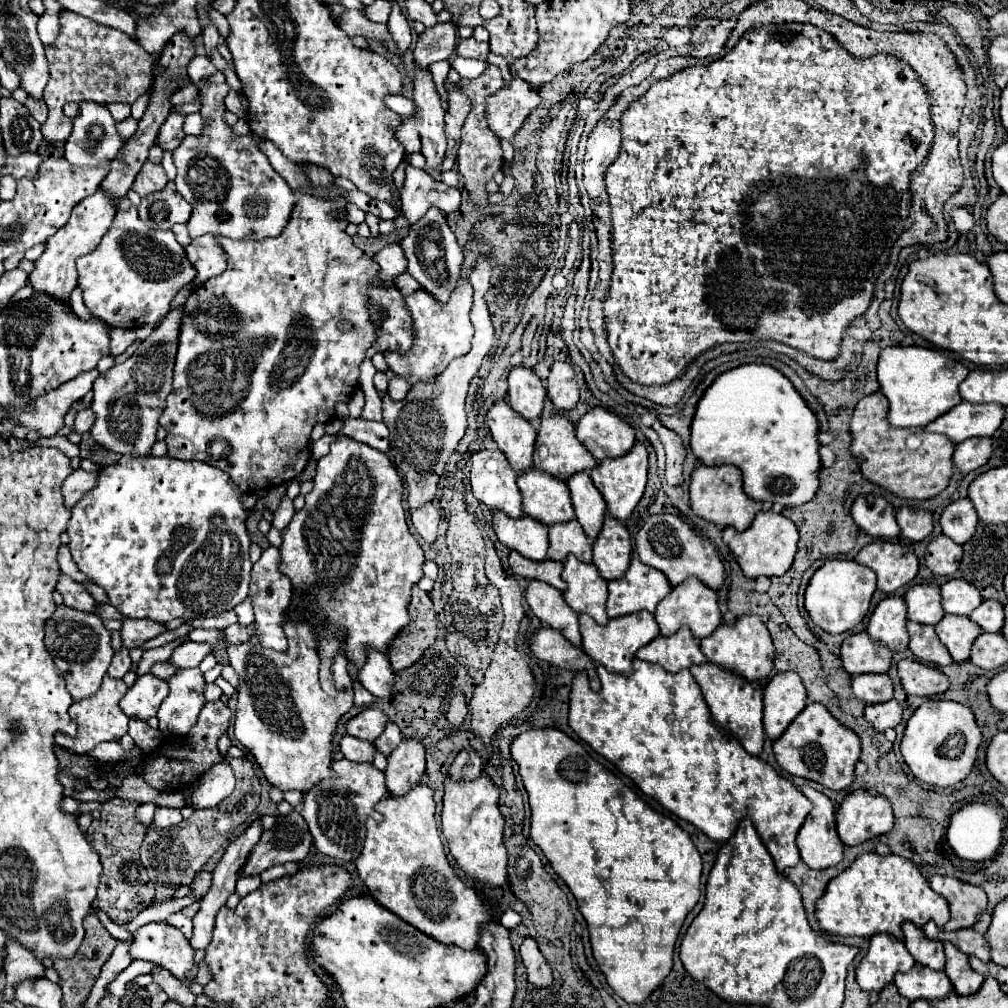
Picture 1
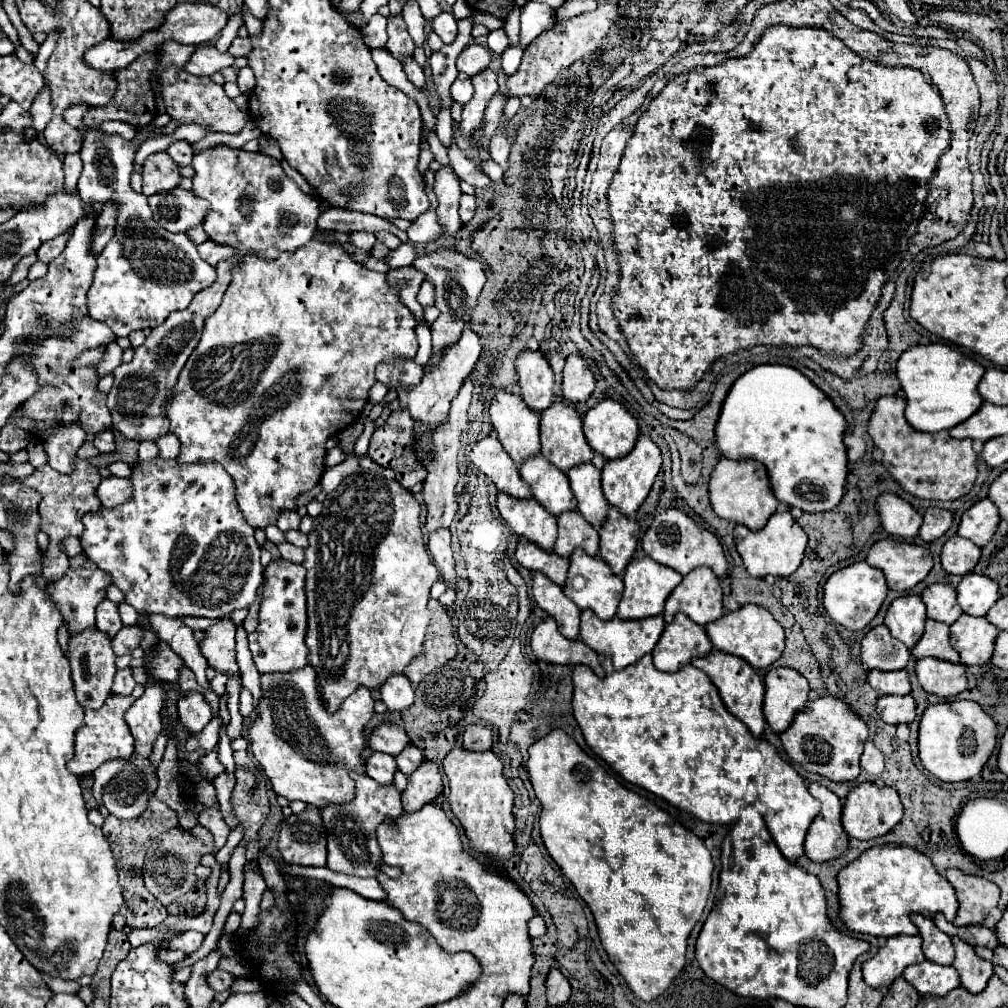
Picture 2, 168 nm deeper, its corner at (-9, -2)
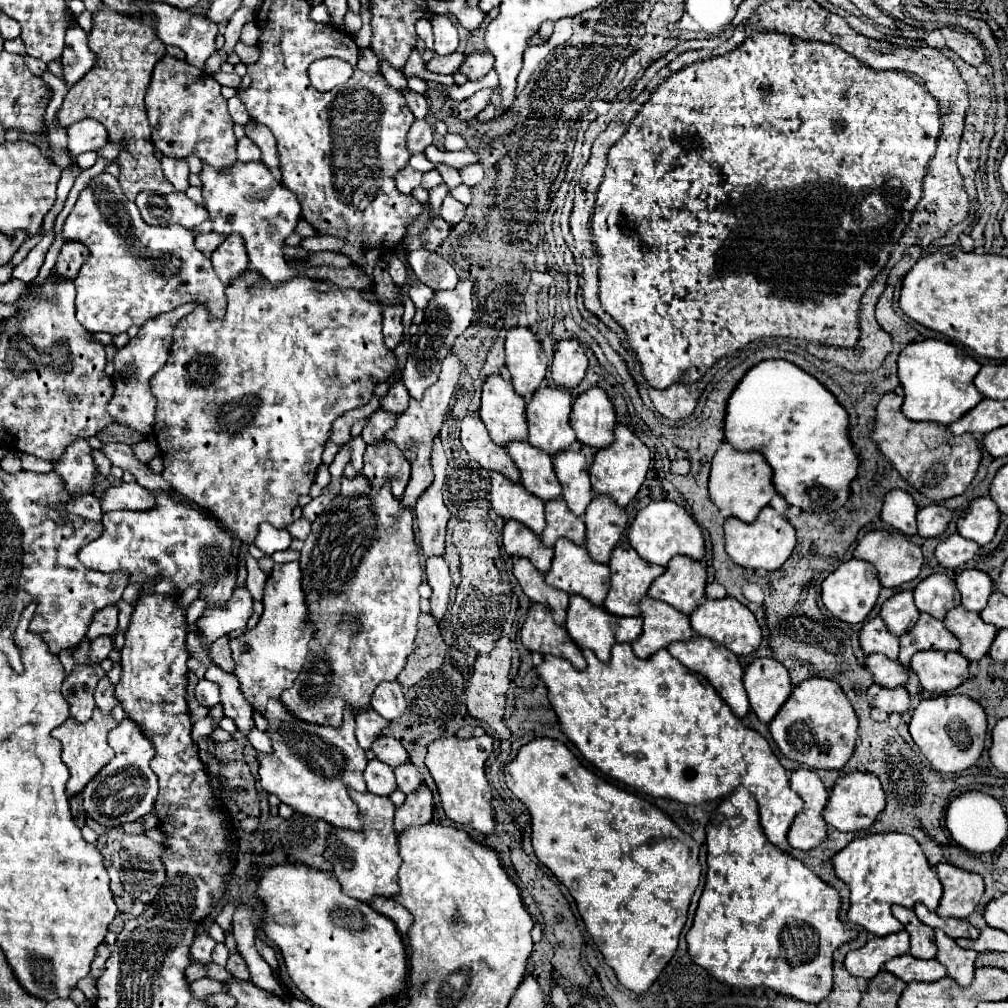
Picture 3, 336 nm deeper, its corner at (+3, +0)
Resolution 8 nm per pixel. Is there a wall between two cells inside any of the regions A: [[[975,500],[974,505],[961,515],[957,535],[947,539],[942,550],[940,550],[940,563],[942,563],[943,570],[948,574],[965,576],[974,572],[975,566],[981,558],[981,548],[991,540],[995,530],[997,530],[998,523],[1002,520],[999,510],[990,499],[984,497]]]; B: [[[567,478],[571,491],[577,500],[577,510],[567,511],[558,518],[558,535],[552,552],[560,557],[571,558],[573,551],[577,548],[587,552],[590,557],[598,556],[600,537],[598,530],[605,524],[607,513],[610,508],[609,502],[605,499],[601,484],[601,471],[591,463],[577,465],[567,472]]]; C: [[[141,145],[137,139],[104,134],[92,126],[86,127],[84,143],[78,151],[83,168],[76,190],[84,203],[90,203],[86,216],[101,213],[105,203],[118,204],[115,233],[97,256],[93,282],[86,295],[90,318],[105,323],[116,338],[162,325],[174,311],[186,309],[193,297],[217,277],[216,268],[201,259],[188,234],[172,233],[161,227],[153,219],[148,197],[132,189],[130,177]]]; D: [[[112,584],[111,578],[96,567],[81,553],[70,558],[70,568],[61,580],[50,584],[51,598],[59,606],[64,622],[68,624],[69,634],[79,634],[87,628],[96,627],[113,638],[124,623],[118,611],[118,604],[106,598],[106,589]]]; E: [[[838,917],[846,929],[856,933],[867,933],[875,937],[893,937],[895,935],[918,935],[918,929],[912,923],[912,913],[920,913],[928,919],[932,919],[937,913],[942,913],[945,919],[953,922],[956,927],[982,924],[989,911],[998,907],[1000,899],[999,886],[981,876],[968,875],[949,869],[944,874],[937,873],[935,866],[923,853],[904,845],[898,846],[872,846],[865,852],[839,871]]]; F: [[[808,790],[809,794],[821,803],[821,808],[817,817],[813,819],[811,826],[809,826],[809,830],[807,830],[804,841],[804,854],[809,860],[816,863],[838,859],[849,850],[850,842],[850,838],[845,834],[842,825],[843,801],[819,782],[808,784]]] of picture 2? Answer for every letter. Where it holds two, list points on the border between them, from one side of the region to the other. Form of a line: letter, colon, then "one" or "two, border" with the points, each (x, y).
A: two, border (956, 535), (970, 539), (980, 548)
B: two, border (578, 509), (580, 514), (597, 530)
C: one
D: two, border (105, 597), (95, 608), (95, 626)
E: two, border (944, 874), (944, 878), (954, 890), (957, 899), (957, 911), (952, 921)
F: one

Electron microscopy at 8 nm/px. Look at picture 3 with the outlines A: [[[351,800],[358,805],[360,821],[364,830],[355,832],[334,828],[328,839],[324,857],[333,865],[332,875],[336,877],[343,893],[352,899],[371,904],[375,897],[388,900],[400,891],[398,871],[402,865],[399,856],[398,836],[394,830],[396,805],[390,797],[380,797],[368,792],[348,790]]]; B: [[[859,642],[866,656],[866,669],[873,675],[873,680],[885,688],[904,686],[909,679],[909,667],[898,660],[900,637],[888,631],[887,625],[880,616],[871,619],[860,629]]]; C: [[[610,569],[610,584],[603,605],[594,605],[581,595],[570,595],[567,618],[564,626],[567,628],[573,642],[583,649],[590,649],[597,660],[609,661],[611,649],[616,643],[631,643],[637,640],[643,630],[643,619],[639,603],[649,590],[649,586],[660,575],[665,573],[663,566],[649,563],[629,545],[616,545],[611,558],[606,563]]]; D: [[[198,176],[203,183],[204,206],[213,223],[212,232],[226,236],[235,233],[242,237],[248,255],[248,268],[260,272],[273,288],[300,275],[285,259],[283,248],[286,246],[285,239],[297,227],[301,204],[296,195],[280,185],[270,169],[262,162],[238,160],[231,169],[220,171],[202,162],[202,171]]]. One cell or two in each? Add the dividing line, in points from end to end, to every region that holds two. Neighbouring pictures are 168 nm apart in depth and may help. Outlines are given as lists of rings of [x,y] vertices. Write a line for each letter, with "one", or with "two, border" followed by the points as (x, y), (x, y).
A: one
B: two, border (865, 655), (880, 652), (890, 659), (897, 660)
C: two, border (602, 605), (608, 612), (619, 616), (639, 616)
D: one

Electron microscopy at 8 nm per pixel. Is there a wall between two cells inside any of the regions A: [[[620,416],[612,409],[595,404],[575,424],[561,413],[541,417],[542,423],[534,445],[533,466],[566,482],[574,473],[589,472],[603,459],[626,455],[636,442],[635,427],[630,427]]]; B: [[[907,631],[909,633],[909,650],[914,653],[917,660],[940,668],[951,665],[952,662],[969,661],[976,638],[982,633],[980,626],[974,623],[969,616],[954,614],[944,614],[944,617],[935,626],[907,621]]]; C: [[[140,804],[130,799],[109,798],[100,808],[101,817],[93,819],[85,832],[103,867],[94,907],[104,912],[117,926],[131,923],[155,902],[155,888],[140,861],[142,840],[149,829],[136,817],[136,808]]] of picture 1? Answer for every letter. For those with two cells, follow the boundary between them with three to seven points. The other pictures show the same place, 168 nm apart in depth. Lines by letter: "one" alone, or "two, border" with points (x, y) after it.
A: two, border (575, 424), (577, 440), (597, 461)
B: two, border (935, 626), (934, 632), (953, 661)
C: one

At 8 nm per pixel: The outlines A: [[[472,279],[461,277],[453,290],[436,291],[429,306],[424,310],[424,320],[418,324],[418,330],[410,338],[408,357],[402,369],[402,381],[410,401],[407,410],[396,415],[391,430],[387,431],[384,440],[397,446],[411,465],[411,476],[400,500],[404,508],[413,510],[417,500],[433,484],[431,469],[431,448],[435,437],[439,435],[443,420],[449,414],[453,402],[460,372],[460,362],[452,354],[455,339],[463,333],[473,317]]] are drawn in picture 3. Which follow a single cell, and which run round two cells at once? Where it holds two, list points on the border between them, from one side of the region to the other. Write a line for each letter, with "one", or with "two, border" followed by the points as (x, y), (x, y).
A: two, border (450, 353), (442, 361), (436, 381), (424, 391), (423, 396), (419, 400), (410, 398)

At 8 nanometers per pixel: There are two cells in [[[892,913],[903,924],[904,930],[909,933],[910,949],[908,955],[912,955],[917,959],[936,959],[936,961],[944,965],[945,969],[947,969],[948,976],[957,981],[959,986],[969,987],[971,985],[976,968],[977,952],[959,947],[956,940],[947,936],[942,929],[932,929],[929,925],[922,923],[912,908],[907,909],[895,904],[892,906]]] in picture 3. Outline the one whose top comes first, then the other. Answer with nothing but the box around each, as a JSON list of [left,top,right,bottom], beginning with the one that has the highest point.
[[892,904,937,959],[934,929,978,987]]

